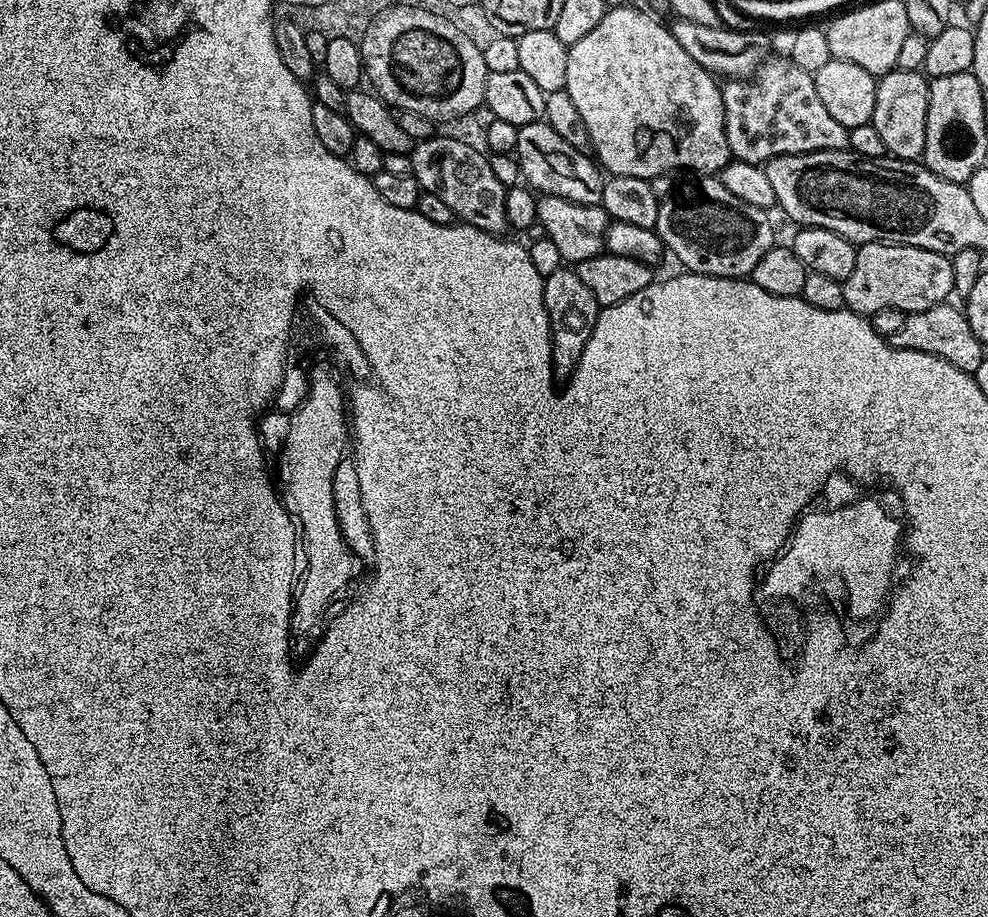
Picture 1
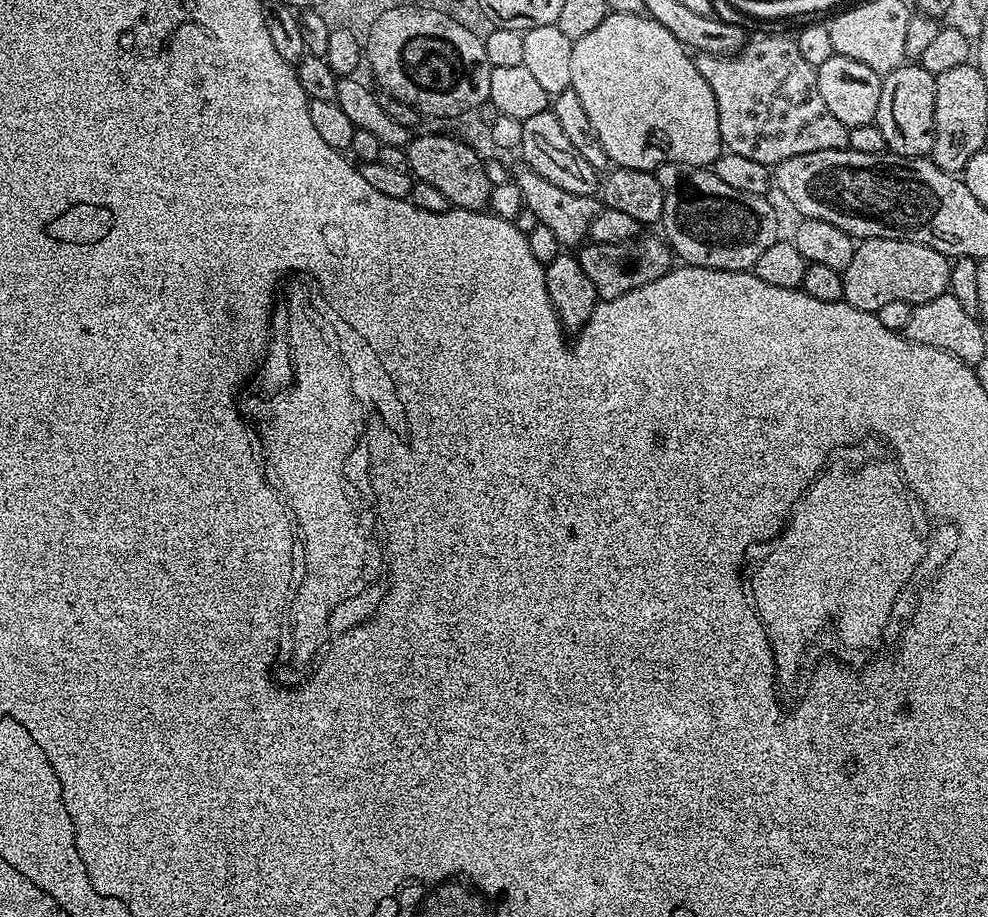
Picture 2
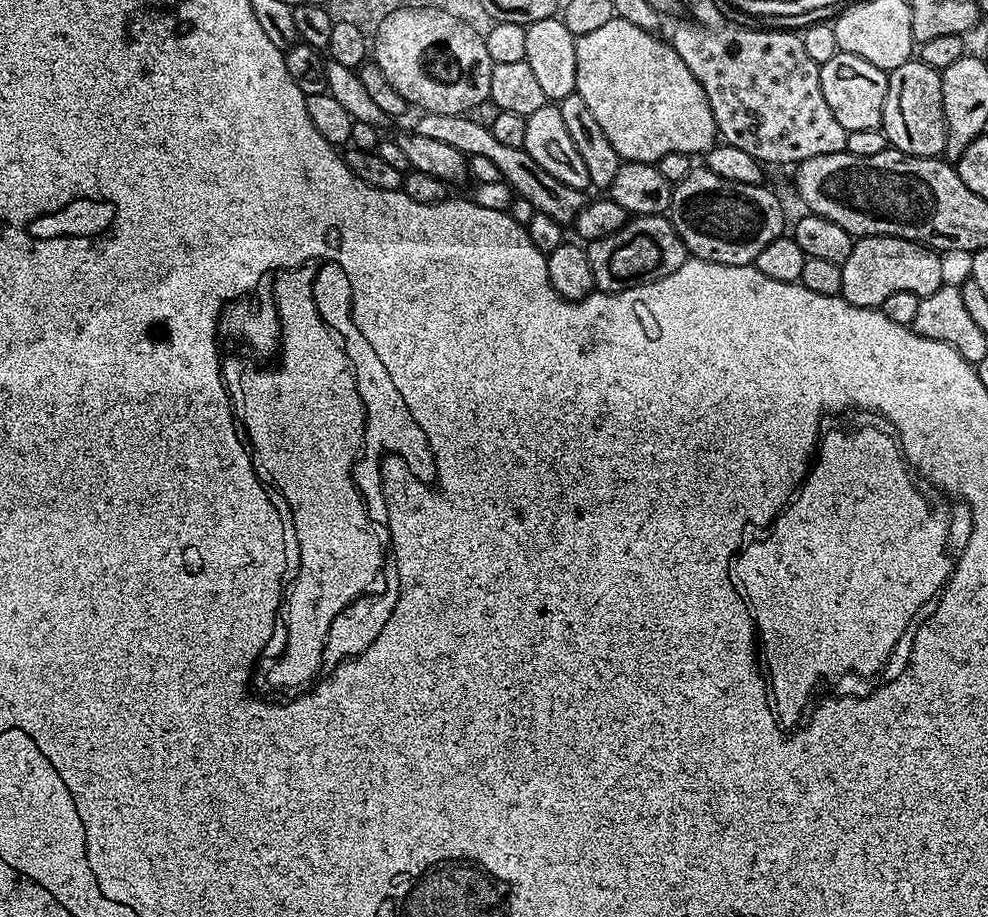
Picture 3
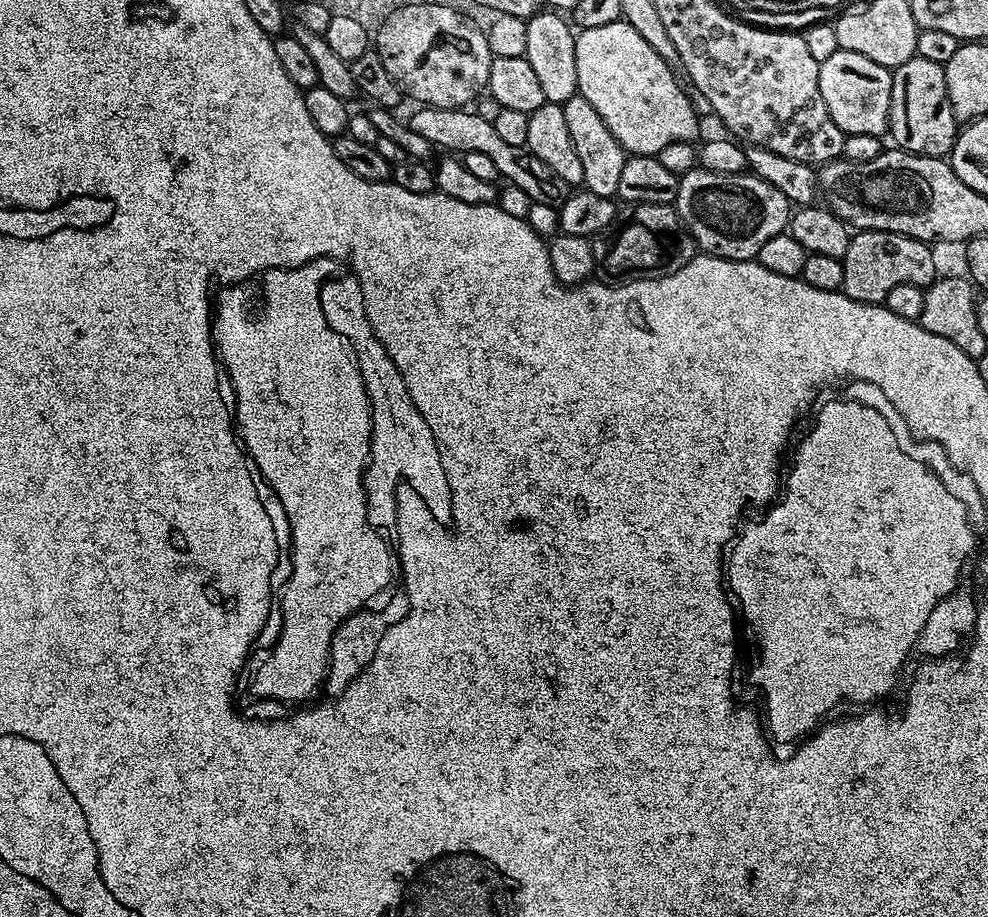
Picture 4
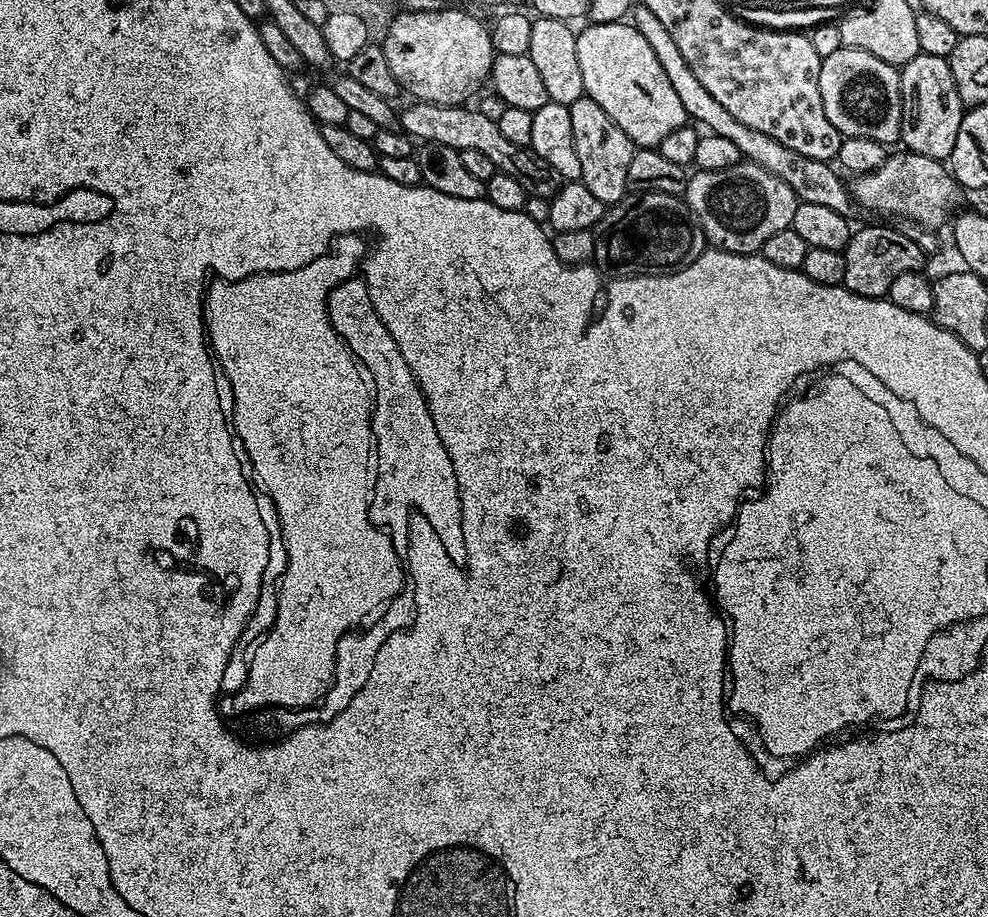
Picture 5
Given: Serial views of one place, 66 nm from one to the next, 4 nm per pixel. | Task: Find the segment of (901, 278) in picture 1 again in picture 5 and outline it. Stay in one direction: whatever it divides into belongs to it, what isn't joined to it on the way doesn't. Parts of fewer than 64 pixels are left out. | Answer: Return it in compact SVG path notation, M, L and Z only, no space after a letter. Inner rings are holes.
M872 224L869 228L857 227L843 254L846 258L846 278L843 287L849 288L859 296L877 298L887 297L890 282L894 282L898 274L921 271L925 267L926 259L926 253L901 232L899 227L883 228L880 224Z

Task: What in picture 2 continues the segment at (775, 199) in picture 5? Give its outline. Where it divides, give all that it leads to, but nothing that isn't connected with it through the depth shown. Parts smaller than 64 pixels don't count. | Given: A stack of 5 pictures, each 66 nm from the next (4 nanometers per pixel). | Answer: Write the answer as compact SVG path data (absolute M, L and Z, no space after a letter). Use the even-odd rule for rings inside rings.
M696 170L692 177L685 179L674 192L667 193L664 198L664 213L660 219L663 239L677 257L680 256L685 265L690 268L709 268L710 270L730 270L731 272L746 272L751 270L754 262L781 235L776 225L776 212L772 209L768 196L742 194L742 190L734 190L718 178L715 171Z

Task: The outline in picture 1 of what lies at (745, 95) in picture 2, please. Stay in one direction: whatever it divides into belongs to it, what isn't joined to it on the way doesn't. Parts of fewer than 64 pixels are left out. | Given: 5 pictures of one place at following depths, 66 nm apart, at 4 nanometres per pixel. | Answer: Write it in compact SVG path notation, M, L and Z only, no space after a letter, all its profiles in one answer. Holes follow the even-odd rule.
M769 55L751 76L725 79L720 93L722 110L726 114L726 142L731 159L763 166L775 156L803 152L843 152L848 148L848 129L834 122L834 118L830 118L822 98L818 98L815 75L802 70L792 59Z

